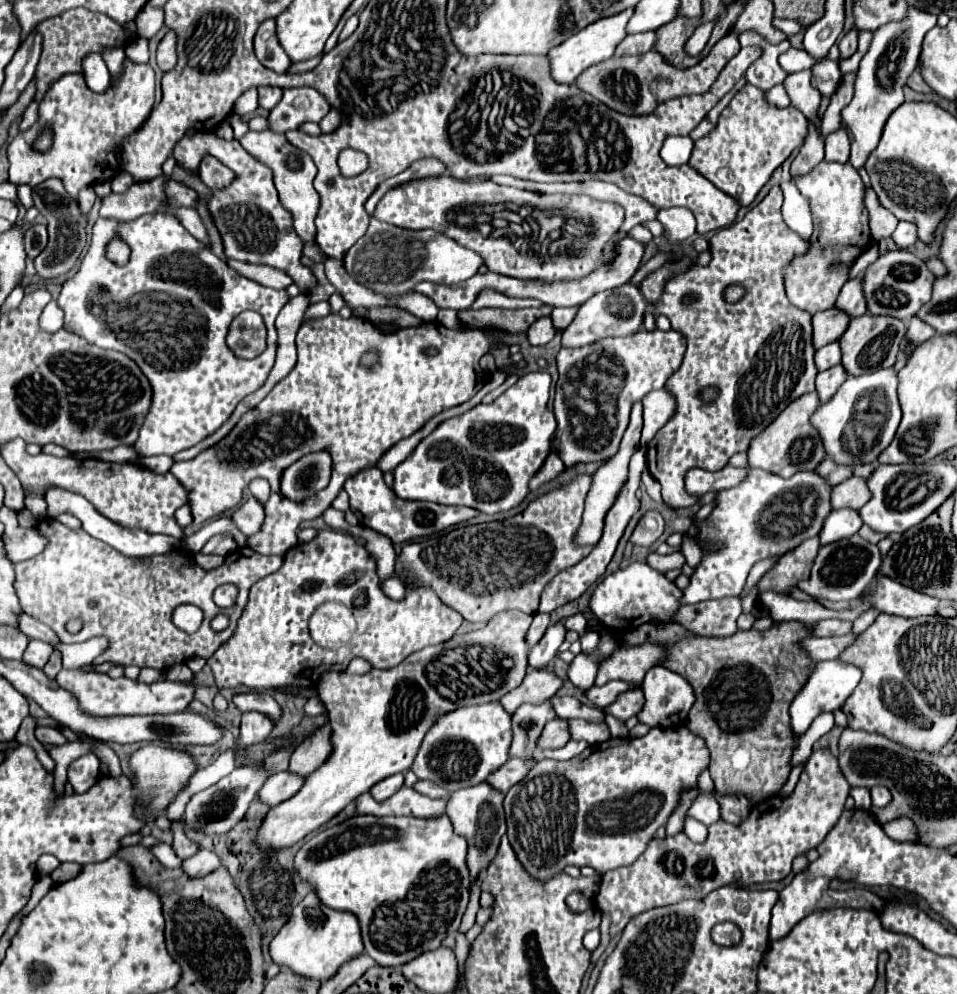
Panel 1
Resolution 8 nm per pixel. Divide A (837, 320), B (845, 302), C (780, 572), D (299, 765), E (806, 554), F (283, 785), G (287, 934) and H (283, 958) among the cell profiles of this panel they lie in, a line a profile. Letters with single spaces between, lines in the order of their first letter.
A
B
C E
D
F
G H

